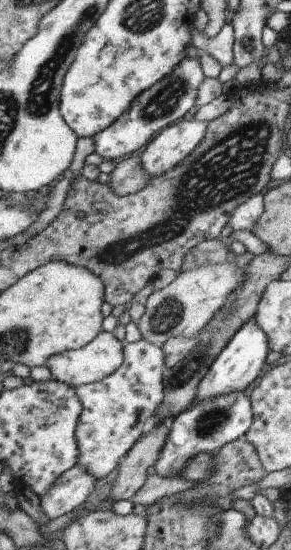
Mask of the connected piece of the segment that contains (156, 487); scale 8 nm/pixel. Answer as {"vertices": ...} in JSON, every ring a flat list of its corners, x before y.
{"vertices":[[159,474,149,475,147,483,139,489,139,493,129,500,133,501,134,505,142,504,148,507,164,497,194,488,198,483,178,477,163,477]]}

